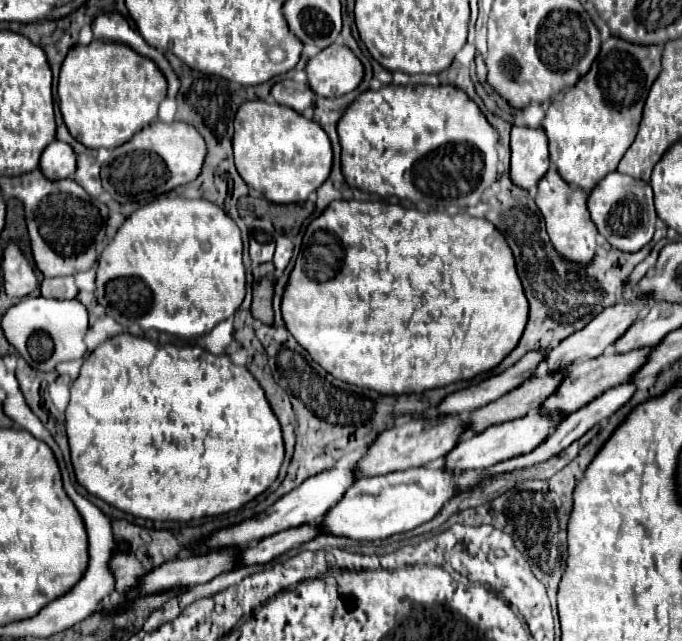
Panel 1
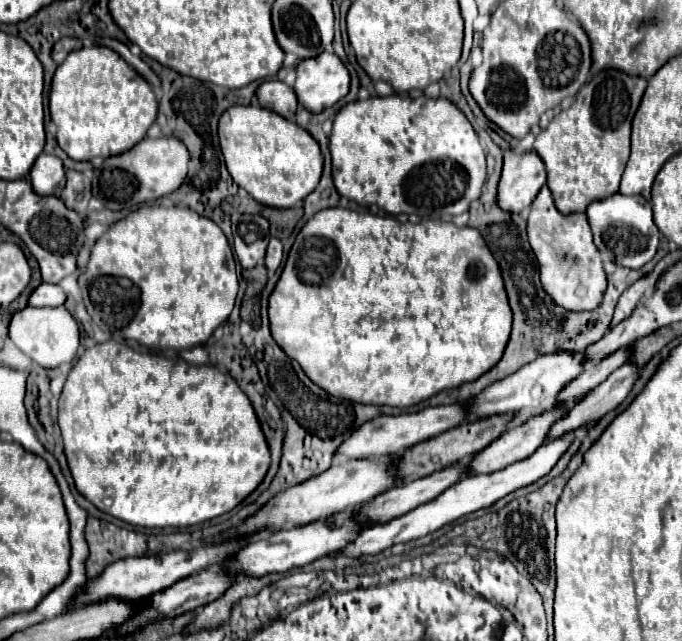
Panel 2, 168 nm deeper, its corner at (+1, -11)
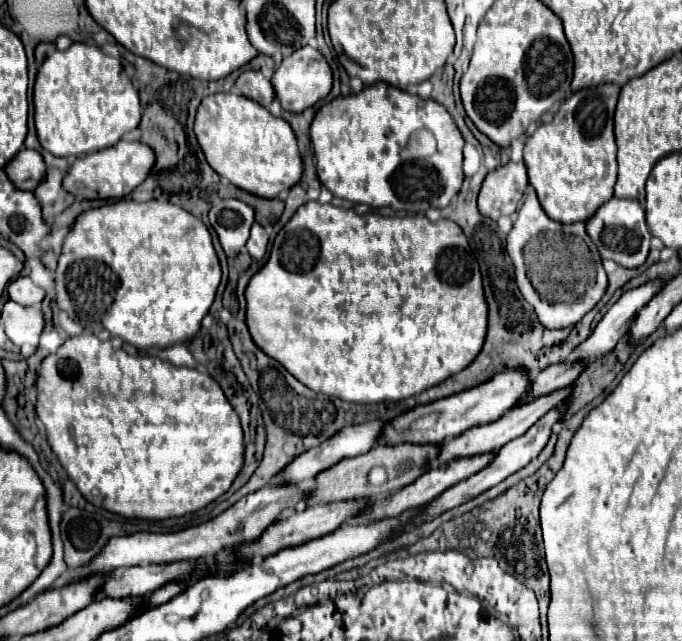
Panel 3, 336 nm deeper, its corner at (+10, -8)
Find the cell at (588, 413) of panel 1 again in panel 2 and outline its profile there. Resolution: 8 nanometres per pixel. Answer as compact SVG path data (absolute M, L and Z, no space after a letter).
M567 433L565 437L557 439L557 441L551 441L551 443L545 443L541 449L537 449L531 457L523 459L523 461L517 461L501 471L495 471L495 473L489 473L489 475L473 475L473 477L463 477L459 483L455 483L453 487L445 489L441 495L437 495L435 499L431 499L429 503L423 503L419 507L415 507L413 511L397 517L397 519L391 519L383 525L375 525L375 527L369 527L369 531L361 531L361 535L357 535L357 539L353 539L353 543L347 543L345 545L345 551L337 551L335 555L343 555L343 557L363 557L363 555L377 555L397 543L407 543L407 541L413 541L413 539L419 539L419 537L425 537L427 533L433 533L437 529L441 529L443 525L447 523L453 523L457 521L459 517L463 515L469 515L477 509L483 509L483 507L491 507L495 501L503 499L505 495L513 493L515 489L519 487L525 487L525 485L531 485L535 483L537 479L541 479L543 475L547 475L551 471L551 467L559 461L559 457L565 453L565 449L571 445L573 441L573 433Z

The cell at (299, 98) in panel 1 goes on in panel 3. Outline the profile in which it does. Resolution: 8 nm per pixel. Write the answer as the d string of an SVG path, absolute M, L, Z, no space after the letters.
M254 70L242 72L240 78L236 80L236 88L240 90L242 96L246 96L266 108L276 100L276 92L274 92L270 80L266 80L262 76L262 72L254 72Z

